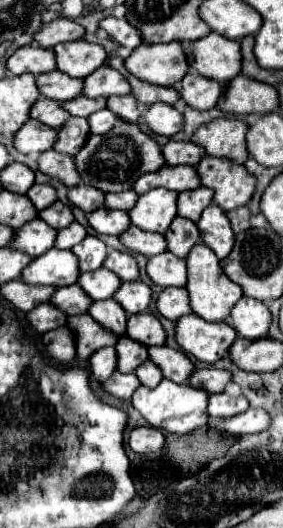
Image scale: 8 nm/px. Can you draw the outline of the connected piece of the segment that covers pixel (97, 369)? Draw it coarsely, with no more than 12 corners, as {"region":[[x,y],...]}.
{"region":[[112,346],[90,356],[90,372],[98,382],[116,370],[116,350]]}

